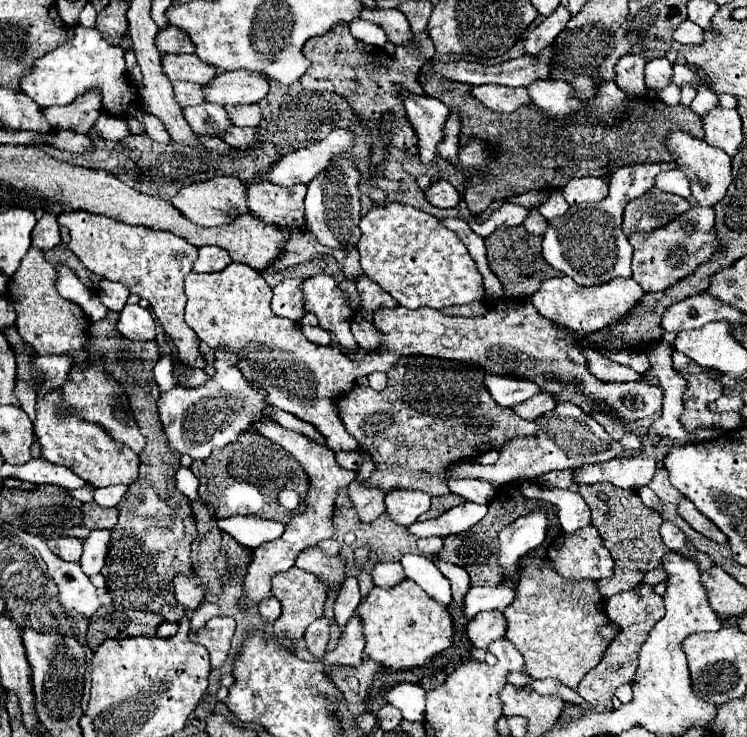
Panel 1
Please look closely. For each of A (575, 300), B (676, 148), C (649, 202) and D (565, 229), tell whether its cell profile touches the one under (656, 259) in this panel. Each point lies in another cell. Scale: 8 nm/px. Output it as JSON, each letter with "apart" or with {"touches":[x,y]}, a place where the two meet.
{"A":{"touches":[638,284]},"B":{"touches":[702,205]},"C":{"touches":[660,226]},"D":{"touches":[631,256]}}

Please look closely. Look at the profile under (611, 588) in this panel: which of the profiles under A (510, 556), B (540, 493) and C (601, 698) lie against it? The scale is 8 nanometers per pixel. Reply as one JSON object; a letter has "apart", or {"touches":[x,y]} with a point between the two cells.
{"A":"apart","B":{"touches":[587,505]},"C":{"touches":[624,590]}}

